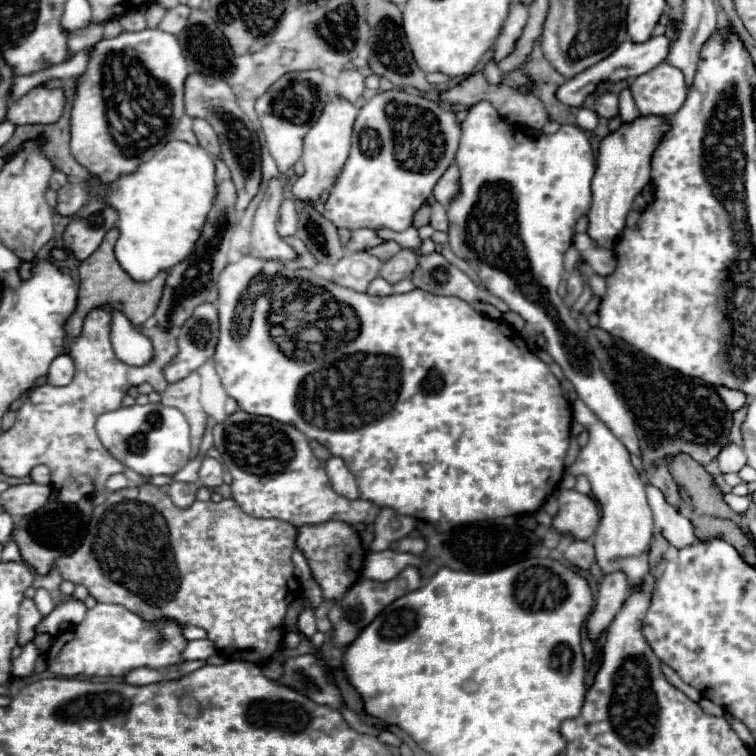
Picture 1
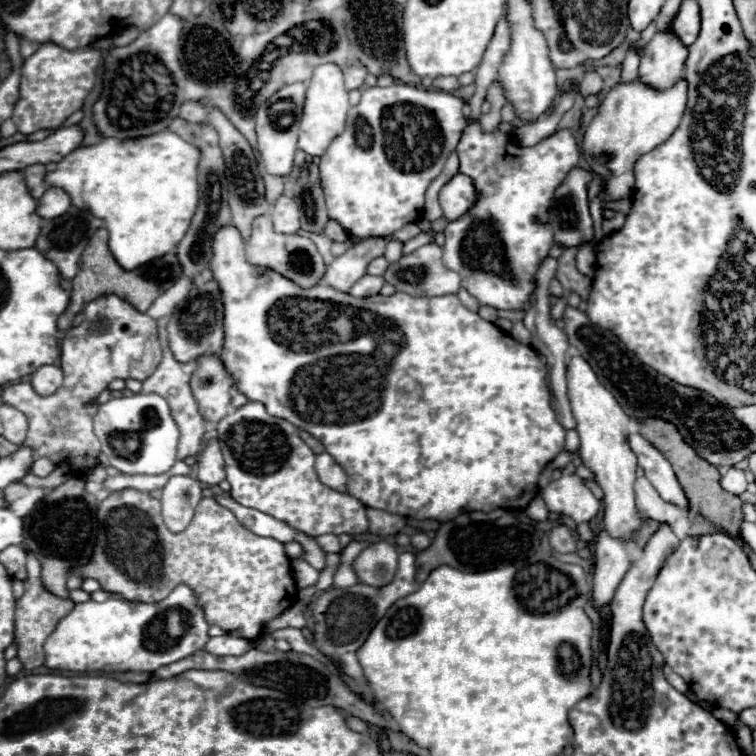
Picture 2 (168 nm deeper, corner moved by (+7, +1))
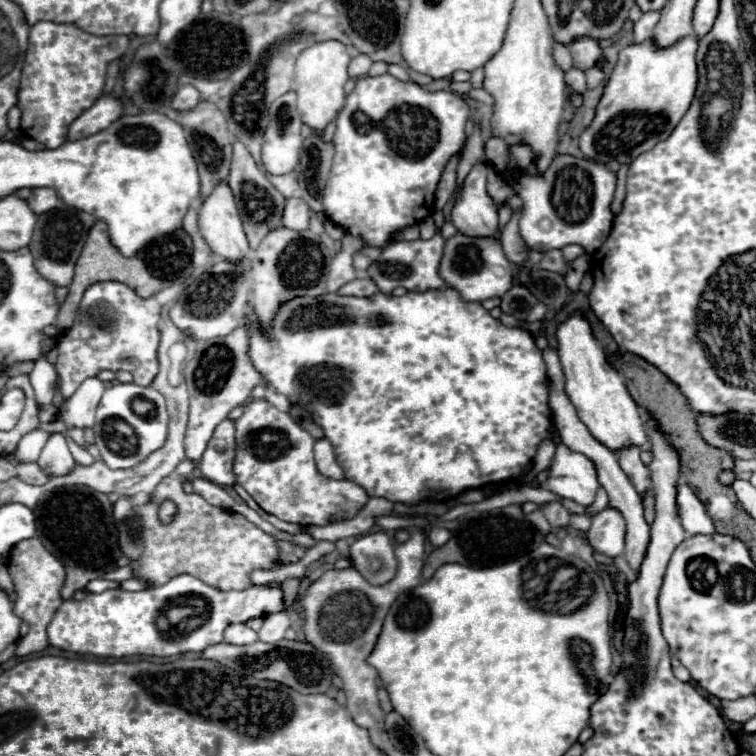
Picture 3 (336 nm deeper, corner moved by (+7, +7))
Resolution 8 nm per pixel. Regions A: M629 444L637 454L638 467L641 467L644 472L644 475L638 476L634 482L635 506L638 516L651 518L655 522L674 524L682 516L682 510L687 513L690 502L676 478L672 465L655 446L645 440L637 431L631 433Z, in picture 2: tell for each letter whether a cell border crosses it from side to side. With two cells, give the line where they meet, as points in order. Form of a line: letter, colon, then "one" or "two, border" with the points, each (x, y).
A: two, border (644, 474), (663, 499), (671, 504), (675, 504), (681, 510)

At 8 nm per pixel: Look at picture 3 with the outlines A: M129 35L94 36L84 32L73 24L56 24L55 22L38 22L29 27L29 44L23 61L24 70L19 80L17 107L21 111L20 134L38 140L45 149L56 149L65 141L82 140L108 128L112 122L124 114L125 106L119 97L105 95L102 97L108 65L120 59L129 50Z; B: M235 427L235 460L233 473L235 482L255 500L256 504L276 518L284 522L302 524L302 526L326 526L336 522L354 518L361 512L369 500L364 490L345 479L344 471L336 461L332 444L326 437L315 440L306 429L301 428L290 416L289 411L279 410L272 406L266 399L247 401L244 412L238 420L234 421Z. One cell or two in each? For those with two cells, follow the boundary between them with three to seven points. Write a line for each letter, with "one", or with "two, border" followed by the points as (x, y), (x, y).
A: two, border (101, 96), (69, 124), (65, 135), (66, 140)
B: two, border (317, 440), (312, 449), (315, 467), (323, 475), (334, 479), (344, 479)

